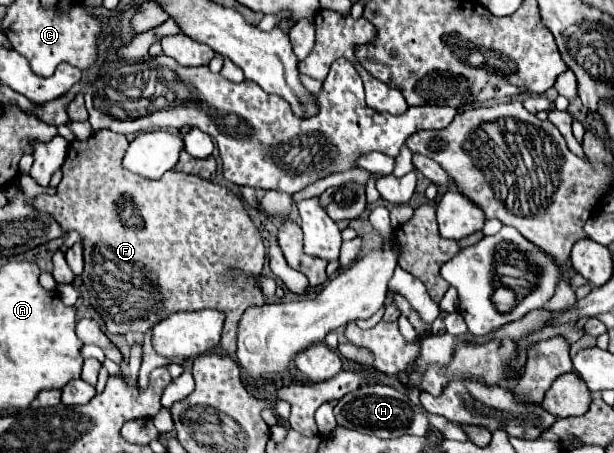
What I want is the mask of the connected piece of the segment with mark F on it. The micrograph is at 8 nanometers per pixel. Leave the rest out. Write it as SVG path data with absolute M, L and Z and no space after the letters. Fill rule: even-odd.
M96 130L88 140L74 140L74 142L70 142L68 158L66 158L66 162L62 166L62 182L58 184L56 194L54 196L48 196L48 194L36 196L32 206L36 206L36 210L40 210L42 214L48 214L48 216L56 218L56 222L60 224L60 228L64 232L76 230L80 234L82 246L84 246L84 272L80 276L82 278L82 288L88 292L90 304L102 316L102 320L106 324L106 330L110 334L124 336L126 332L148 332L152 326L156 326L158 322L162 322L170 314L214 308L214 310L220 310L220 312L226 314L224 330L222 330L222 338L220 338L220 348L226 354L230 354L230 358L232 358L234 352L236 352L236 324L238 324L240 316L244 314L244 310L248 306L258 306L258 304L264 304L266 300L264 300L262 292L256 286L252 286L250 282L242 282L242 280L228 282L228 280L222 280L220 276L226 270L226 266L236 266L236 268L244 270L246 274L256 274L256 276L262 272L262 264L264 264L266 252L264 252L264 244L262 244L260 232L256 230L256 226L252 224L250 216L246 214L240 198L234 196L230 190L226 190L226 188L222 188L222 186L218 186L218 184L214 184L210 180L204 180L204 178L198 178L198 176L192 176L192 174L184 174L184 172L178 172L178 170L166 172L160 180L148 180L148 178L142 178L142 176L136 176L136 174L128 172L126 168L122 168L122 158L128 146L129 141L126 140L126 136L110 132L110 130Z

